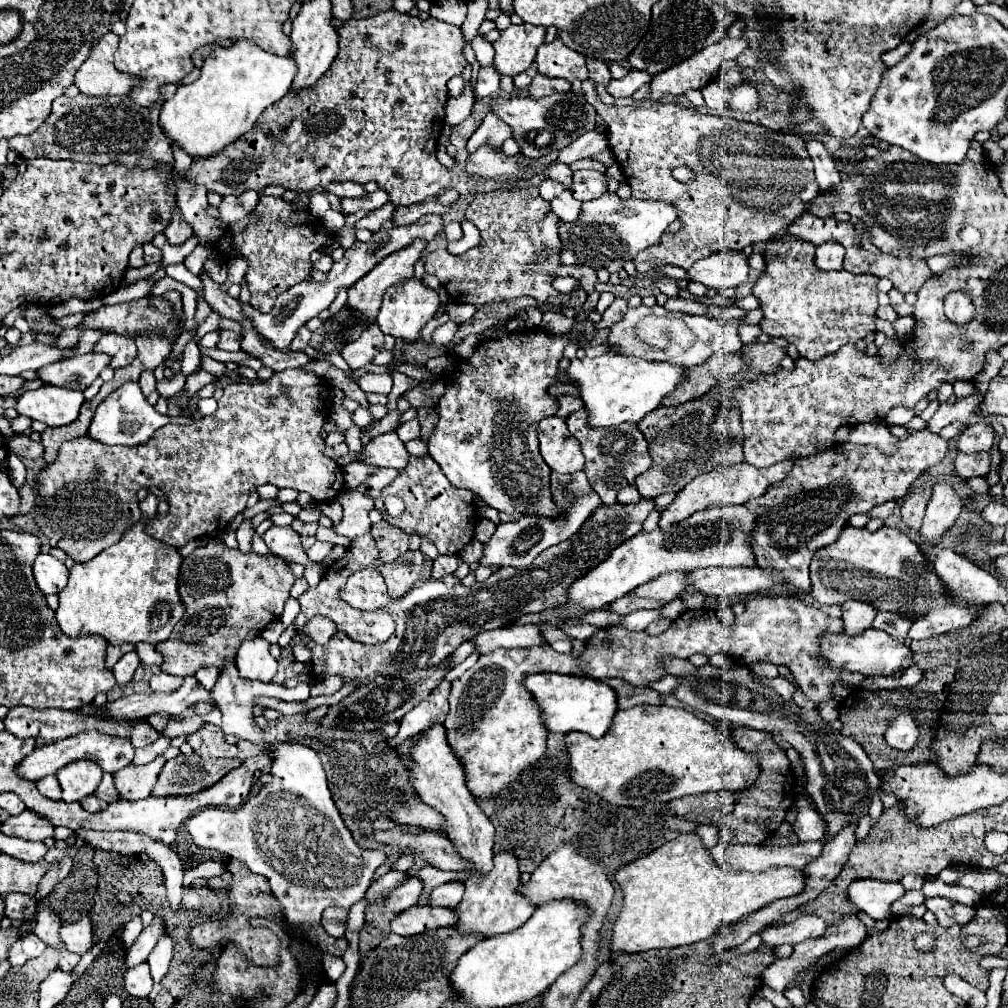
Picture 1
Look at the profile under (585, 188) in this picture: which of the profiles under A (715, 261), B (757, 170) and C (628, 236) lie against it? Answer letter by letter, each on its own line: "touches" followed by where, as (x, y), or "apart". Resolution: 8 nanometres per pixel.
A: apart
B: apart
C: touches (595, 198)

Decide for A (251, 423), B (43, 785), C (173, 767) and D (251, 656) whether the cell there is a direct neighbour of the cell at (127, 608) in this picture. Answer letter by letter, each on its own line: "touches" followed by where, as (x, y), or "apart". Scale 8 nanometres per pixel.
A: touches (111, 545)
B: apart
C: apart
D: apart

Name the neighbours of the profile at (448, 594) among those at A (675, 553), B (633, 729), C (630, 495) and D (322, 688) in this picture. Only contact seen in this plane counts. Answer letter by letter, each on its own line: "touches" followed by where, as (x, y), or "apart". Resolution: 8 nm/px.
A: touches (593, 567)
B: apart
C: touches (628, 503)
D: touches (329, 675)

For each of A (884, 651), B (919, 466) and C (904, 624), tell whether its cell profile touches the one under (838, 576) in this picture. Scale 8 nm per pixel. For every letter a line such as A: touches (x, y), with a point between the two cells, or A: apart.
A: apart
B: touches (817, 550)
C: touches (897, 612)

